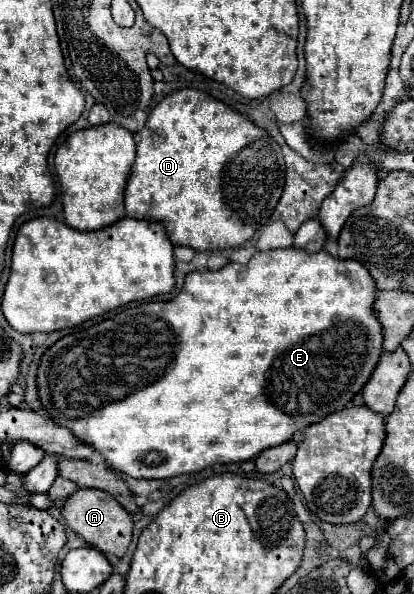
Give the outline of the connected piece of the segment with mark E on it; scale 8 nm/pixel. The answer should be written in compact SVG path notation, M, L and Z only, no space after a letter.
M295 247L257 251L247 265L229 263L219 271L207 269L203 273L189 273L183 291L171 301L155 301L129 307L111 319L59 339L39 363L39 399L51 421L73 431L79 441L101 453L113 469L137 479L167 479L183 473L197 473L215 463L249 461L255 459L261 451L293 439L293 435L303 427L319 423L323 417L341 411L365 387L379 363L379 357L383 355L383 331L381 323L377 323L377 315L373 315L373 299L377 299L377 287L361 263L351 259L335 259L327 251L303 253Z

